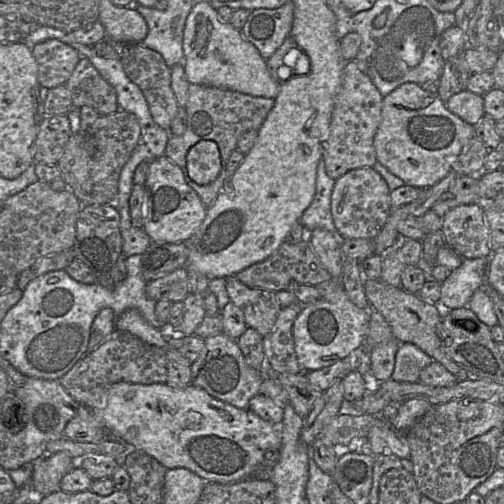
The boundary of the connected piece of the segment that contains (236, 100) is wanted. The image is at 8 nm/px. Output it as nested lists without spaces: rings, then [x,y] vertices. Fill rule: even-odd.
[[[189,85],[188,99],[185,106],[188,116],[187,129],[180,136],[170,137],[166,146],[165,156],[181,168],[186,183],[199,195],[206,209],[212,207],[228,182],[226,175],[227,165],[232,152],[237,149],[240,136],[248,130],[259,130],[273,108],[274,103],[275,100],[272,98],[251,96],[213,86]],[[201,140],[216,142],[221,154],[221,172],[218,178],[210,185],[198,185],[189,177],[187,171],[187,154]]]

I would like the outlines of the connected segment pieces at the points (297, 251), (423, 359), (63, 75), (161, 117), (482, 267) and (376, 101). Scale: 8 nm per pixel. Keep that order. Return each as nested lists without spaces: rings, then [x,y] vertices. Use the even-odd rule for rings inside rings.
[[[307,236],[296,244],[285,240],[268,258],[241,270],[234,276],[250,288],[261,288],[274,292],[287,290],[292,282],[316,286],[332,279],[329,272],[321,265]]]
[[[400,343],[391,379],[399,382],[418,382],[420,371],[433,361],[433,358],[416,345]]]
[[[49,39],[31,47],[38,68],[38,82],[50,89],[65,85],[81,56],[72,46]]]
[[[109,40],[119,55],[126,75],[143,92],[154,121],[163,129],[170,131],[171,124],[180,108],[171,88],[171,68],[160,53],[140,43],[121,43]]]
[[[489,258],[463,259],[461,265],[441,283],[441,296],[435,303],[440,315],[445,311],[467,307],[472,295],[486,282]]]
[[[347,61],[332,111],[330,134],[323,160],[329,177],[337,180],[350,170],[373,167],[377,162],[374,137],[382,121],[383,96],[354,61]]]

